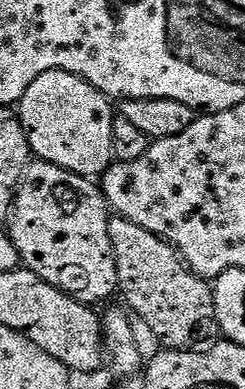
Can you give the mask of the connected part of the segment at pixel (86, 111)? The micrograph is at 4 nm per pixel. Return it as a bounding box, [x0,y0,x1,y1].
[17,70,117,180]

